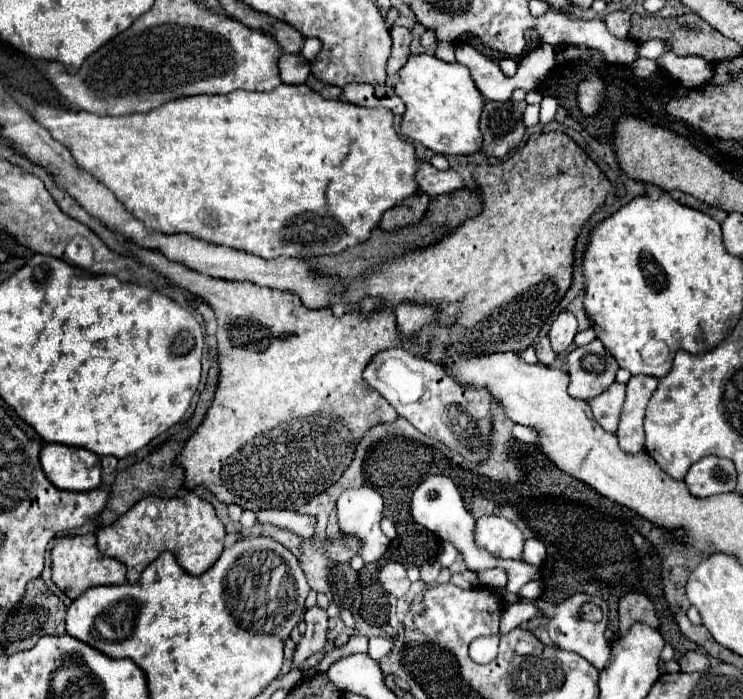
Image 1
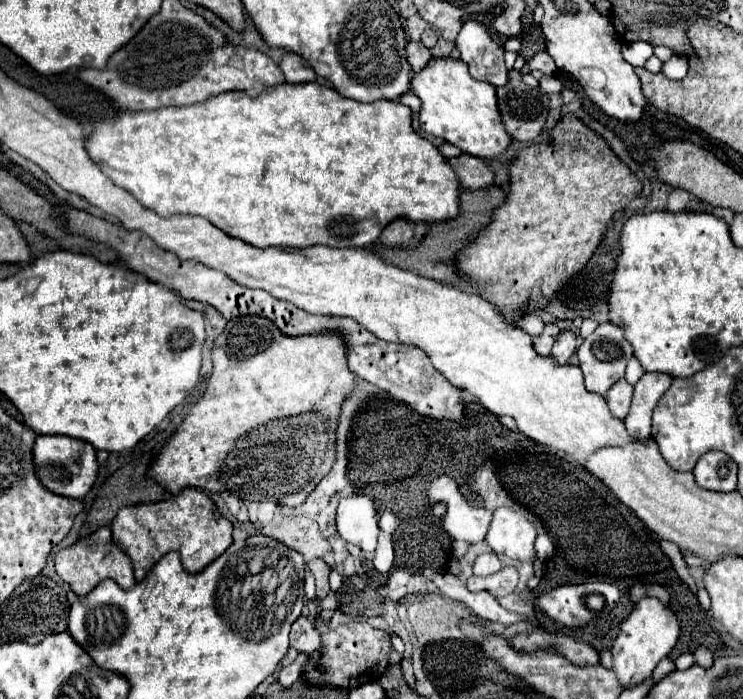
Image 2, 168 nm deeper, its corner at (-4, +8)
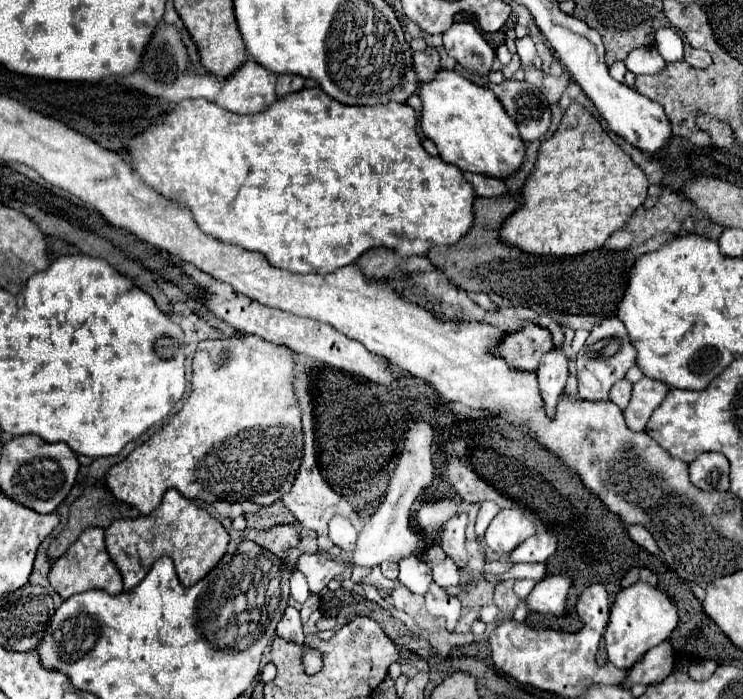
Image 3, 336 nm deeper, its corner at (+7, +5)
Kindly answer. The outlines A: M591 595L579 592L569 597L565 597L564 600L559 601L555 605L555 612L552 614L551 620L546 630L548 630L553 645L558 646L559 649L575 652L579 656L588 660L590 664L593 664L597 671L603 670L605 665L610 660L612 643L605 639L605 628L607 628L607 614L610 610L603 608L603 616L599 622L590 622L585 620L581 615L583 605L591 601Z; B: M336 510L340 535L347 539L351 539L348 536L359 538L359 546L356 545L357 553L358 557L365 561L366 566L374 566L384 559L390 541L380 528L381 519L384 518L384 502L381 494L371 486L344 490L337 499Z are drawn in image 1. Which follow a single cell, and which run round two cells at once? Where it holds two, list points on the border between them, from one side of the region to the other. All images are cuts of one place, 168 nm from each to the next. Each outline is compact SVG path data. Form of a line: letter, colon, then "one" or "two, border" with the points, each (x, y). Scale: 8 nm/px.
A: one
B: one

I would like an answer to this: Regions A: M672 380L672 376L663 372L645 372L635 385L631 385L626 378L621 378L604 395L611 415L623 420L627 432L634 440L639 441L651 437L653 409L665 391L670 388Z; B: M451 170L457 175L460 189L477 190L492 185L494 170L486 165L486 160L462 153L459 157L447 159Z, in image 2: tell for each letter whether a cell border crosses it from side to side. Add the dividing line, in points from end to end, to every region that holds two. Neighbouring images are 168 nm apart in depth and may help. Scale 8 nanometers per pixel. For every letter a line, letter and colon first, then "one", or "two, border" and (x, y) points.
A: two, border (634, 385), (629, 408), (623, 420)
B: one

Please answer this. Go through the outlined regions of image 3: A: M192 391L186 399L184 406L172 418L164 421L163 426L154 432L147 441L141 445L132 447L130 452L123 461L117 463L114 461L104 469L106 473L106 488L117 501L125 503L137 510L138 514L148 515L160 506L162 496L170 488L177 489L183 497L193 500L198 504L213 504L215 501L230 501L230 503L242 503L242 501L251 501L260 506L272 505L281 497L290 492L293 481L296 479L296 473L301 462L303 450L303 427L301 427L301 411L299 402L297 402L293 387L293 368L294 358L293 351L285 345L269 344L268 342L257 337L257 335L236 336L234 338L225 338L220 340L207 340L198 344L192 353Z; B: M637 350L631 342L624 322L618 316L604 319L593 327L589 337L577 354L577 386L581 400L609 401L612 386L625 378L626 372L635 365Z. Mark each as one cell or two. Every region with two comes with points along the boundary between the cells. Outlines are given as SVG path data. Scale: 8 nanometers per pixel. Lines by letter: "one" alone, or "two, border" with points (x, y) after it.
A: one
B: one

